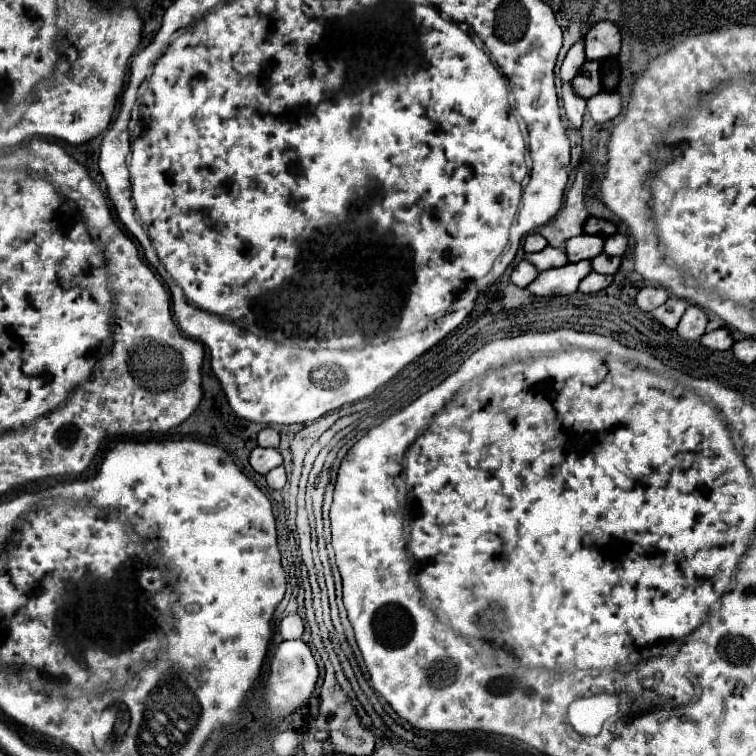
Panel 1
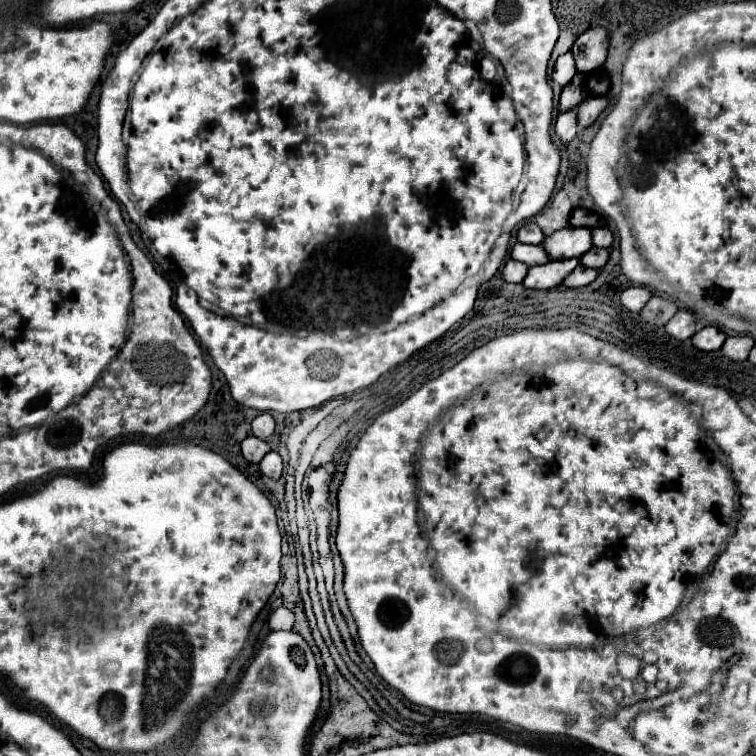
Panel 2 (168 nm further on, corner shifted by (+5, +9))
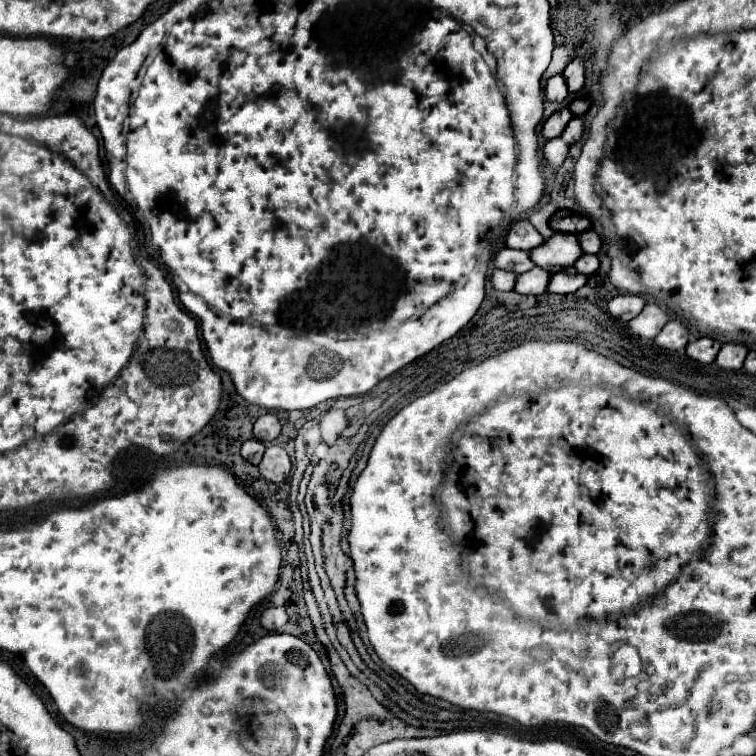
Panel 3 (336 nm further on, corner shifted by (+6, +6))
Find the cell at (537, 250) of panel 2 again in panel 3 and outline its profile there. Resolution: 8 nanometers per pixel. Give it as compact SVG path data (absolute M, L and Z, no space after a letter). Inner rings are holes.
M510 247L496 253L494 265L498 269L508 269L508 271L514 271L518 275L534 269L534 261L530 259L528 251L518 251L518 249L510 249Z

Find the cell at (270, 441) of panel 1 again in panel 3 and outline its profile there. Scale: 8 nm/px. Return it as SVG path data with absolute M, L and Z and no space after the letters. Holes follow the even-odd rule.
M266 413L256 419L254 423L254 437L260 439L262 443L270 443L278 437L280 433L280 421L274 413Z

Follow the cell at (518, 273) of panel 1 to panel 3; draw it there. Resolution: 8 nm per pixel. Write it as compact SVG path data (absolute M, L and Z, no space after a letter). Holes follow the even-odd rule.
M494 269L490 281L492 281L494 289L498 289L498 291L512 291L514 285L516 285L516 273Z

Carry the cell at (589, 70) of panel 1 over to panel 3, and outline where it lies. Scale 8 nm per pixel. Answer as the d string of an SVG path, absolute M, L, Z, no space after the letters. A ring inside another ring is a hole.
M568 107L558 109L558 111L544 123L544 127L542 127L542 135L544 135L546 139L558 137L558 135L564 131L564 127L568 125L570 119L572 119L572 111L570 111Z

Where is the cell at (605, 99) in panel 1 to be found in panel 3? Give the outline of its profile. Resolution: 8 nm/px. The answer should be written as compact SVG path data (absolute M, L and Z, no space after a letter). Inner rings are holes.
M572 117L570 123L568 123L568 127L564 129L562 137L568 143L576 143L582 137L582 133L584 133L584 121L582 121L582 117Z

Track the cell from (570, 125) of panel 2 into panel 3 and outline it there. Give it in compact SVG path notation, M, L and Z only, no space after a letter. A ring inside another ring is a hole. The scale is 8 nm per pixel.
M554 137L552 141L546 141L542 151L544 151L546 161L552 165L552 169L558 169L564 163L564 159L566 159L568 149L570 149L570 145L562 137Z

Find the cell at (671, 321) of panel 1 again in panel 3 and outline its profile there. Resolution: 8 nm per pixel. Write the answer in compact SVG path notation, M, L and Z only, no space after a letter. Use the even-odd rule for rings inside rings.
M646 305L642 309L642 313L638 317L634 317L628 325L636 335L654 339L666 323L668 323L668 313L666 311L662 311L658 305Z

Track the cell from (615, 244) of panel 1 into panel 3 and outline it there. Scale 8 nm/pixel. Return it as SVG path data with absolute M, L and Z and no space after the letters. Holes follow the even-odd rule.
M594 229L580 233L578 241L580 241L580 247L582 247L584 253L598 253L600 247L602 247L602 239Z

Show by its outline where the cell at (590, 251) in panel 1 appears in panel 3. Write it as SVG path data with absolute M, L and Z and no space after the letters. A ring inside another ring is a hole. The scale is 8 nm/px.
M554 233L540 247L530 251L532 261L538 267L548 269L550 273L572 267L580 255L582 255L580 243L576 241L576 235L572 233Z

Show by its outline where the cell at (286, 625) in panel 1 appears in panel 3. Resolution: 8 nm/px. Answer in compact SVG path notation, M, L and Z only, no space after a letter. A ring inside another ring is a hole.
M270 607L262 613L260 625L268 631L278 631L288 623L288 613L282 607Z

